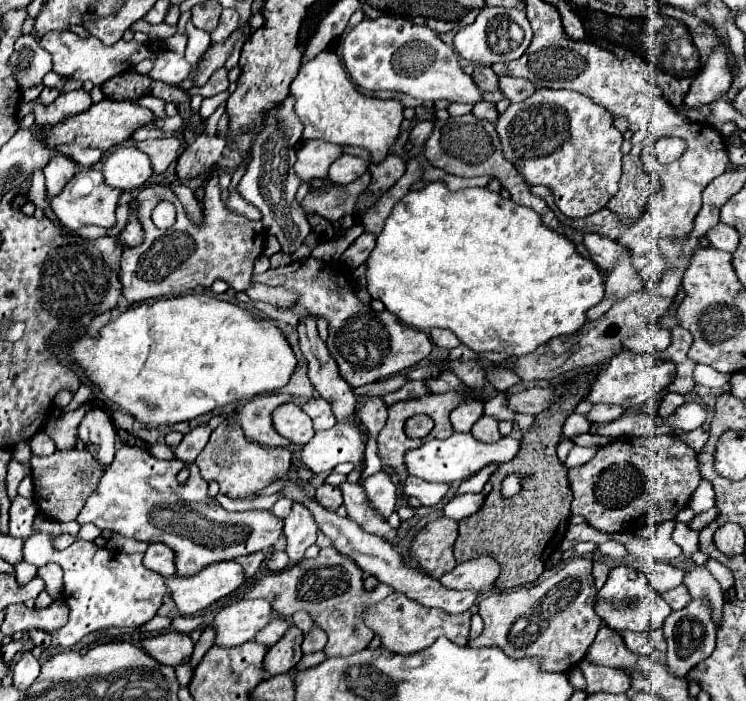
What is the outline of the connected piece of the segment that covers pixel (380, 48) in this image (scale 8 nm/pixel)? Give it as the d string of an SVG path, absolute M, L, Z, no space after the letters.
M383 15L379 19L365 17L359 25L349 29L343 39L343 61L349 77L365 91L399 91L421 101L459 101L477 103L481 91L469 75L463 73L455 51L447 47L433 29L415 25L413 21Z

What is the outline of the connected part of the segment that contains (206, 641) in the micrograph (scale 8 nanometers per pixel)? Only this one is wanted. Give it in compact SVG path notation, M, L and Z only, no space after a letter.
M206 627L201 633L200 639L195 644L193 654L189 661L189 664L193 669L197 667L205 653L213 646L214 638L215 631L213 631L213 627Z

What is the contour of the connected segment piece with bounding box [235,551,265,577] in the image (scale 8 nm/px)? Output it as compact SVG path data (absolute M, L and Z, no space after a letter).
M257 551L257 553L251 553L251 555L245 555L245 557L237 557L235 561L243 567L245 571L245 577L253 577L261 565L261 561L265 559L265 553L263 551Z

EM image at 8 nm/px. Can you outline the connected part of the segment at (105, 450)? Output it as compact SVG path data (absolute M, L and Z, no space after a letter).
M93 409L79 425L79 437L87 451L107 469L115 457L115 427L103 409Z

